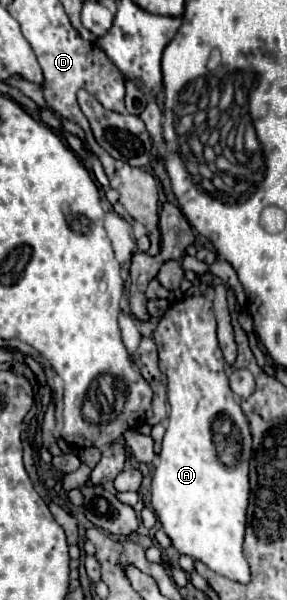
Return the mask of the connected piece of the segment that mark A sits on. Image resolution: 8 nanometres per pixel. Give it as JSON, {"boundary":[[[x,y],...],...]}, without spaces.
{"boundary":[[[203,295],[185,297],[173,303],[161,317],[153,339],[159,351],[159,367],[167,375],[167,399],[169,399],[169,421],[163,437],[159,465],[153,473],[151,483],[151,505],[163,531],[169,535],[173,547],[195,561],[205,563],[215,573],[249,583],[249,563],[243,557],[243,535],[245,535],[245,511],[249,503],[249,459],[251,459],[251,433],[247,417],[239,403],[233,399],[229,379],[225,373],[225,359],[217,345],[217,323],[213,303]]]}

